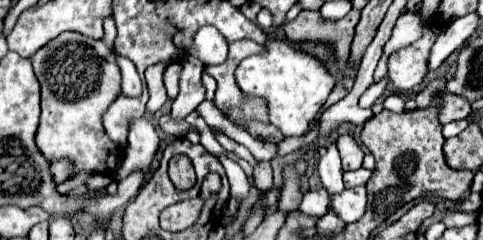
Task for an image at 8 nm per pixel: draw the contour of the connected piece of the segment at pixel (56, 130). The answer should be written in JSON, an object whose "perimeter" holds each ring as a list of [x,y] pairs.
{"perimeter":[[[105,18],[103,28],[103,40],[89,40],[81,34],[61,34],[31,58],[35,76],[41,82],[41,122],[35,144],[47,162],[67,158],[71,164],[69,178],[79,172],[111,174],[117,162],[121,162],[119,146],[105,134],[101,124],[101,114],[121,92],[121,72],[111,54],[117,34],[113,18]]]}

